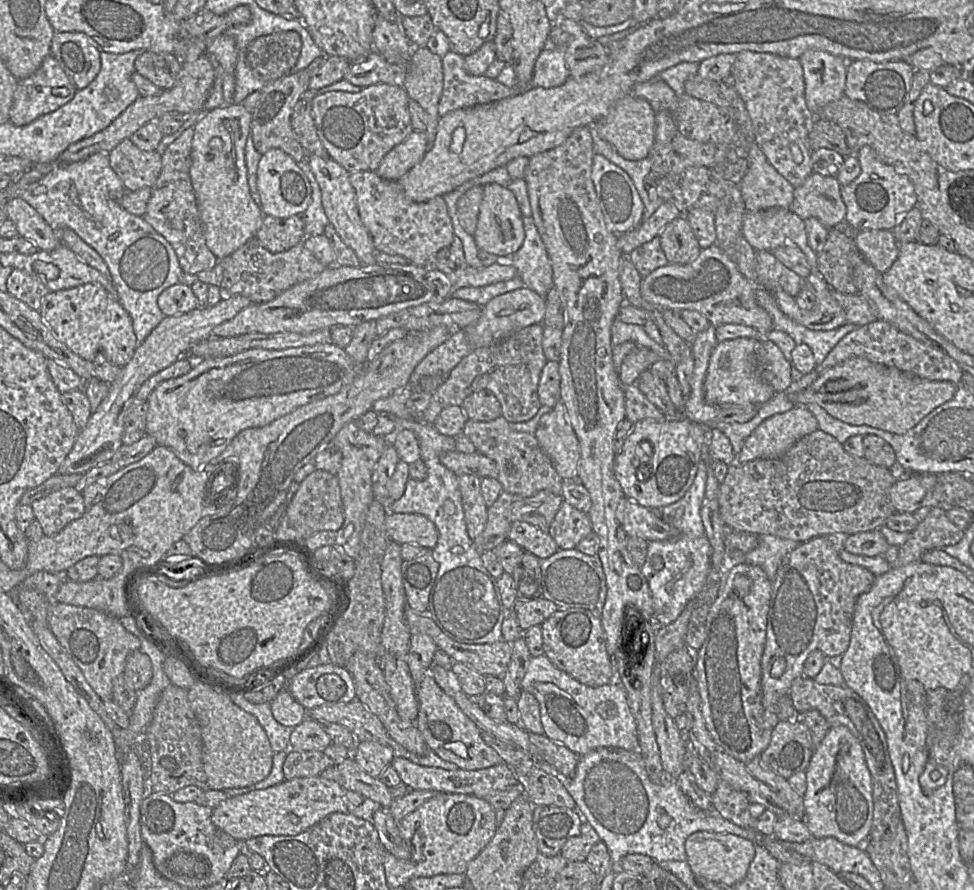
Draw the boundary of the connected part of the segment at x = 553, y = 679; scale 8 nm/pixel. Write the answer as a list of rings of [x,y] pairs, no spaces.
[[[543,654],[531,658],[521,689],[532,694],[539,703],[543,734],[578,756],[599,748],[639,749],[636,722],[617,670],[608,684],[589,687],[557,668]]]

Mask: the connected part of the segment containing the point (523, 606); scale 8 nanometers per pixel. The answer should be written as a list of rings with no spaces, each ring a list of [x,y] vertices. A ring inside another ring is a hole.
[[[519,596],[510,611],[515,614],[519,627],[524,632],[534,625],[541,626],[557,610],[558,607],[553,602],[542,597]]]

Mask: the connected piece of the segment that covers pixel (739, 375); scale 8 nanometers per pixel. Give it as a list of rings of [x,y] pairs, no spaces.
[[[735,338],[718,342],[712,350],[704,380],[704,400],[710,405],[762,405],[775,394],[773,388],[764,382],[756,369],[755,351],[760,340]]]

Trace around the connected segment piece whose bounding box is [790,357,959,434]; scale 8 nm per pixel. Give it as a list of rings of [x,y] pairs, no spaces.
[[[851,357],[821,373],[806,389],[790,395],[790,399],[796,406],[816,403],[829,415],[847,424],[904,434],[934,409],[951,400],[958,387],[949,381],[930,381],[866,358]]]

